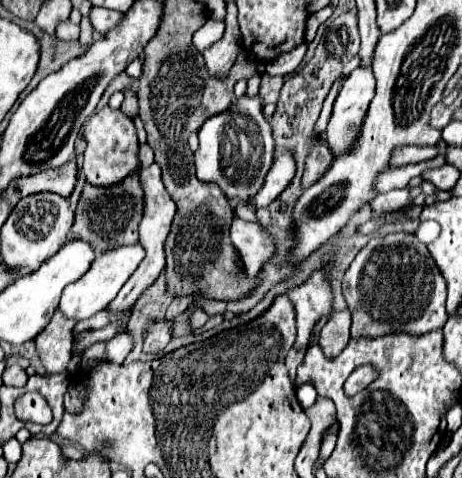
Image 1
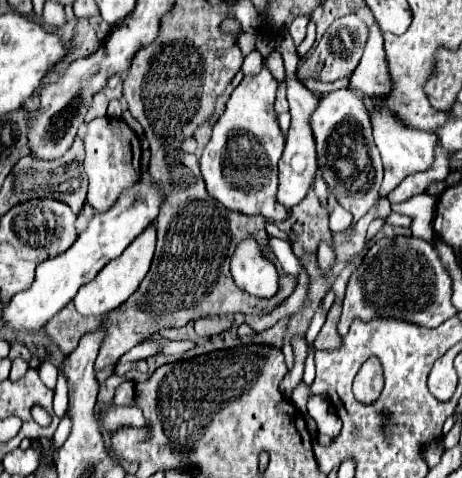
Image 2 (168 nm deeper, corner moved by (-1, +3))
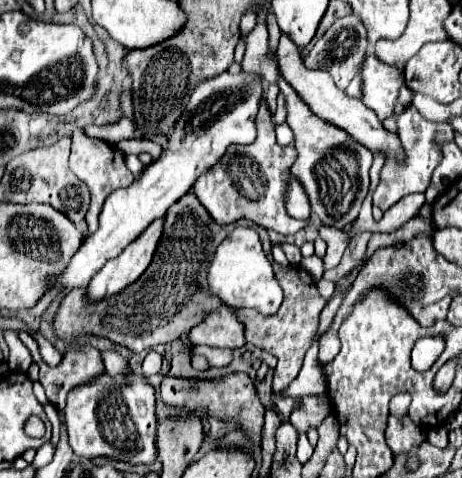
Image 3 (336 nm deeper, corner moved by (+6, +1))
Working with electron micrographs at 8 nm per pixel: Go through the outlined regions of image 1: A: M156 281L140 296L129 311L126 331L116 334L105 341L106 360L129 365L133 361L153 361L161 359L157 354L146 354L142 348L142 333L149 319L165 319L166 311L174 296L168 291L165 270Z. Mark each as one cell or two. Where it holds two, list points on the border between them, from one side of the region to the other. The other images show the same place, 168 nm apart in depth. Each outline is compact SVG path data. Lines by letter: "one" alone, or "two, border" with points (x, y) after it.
A: two, border (126, 330), (133, 341), (133, 345), (123, 359), (123, 362)

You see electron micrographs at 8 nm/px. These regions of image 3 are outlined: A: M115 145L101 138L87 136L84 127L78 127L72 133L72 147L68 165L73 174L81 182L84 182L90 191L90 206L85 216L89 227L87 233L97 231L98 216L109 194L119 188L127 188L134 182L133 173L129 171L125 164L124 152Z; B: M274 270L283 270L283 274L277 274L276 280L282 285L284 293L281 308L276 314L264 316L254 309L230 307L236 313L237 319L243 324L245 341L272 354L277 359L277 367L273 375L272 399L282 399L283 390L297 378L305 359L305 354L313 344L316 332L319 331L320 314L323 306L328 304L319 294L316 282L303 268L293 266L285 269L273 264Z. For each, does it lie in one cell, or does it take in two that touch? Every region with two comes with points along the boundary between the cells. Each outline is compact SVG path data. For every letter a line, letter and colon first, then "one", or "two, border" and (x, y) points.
A: one
B: one

